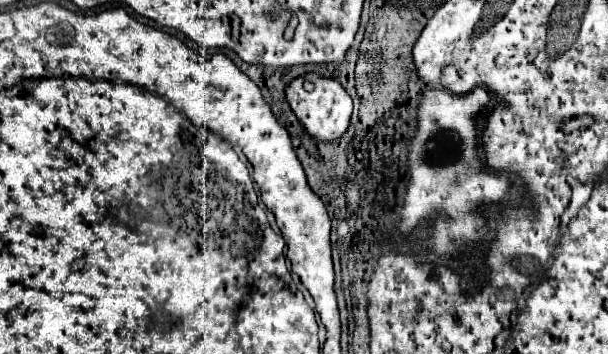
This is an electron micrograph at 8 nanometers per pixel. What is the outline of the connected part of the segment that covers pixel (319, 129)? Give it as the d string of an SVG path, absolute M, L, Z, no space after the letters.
M306 73L302 77L296 77L286 87L286 101L292 107L294 115L300 119L300 123L306 127L306 131L320 141L336 139L348 129L352 115L352 99L344 91L344 87L330 77L322 77L318 73Z

